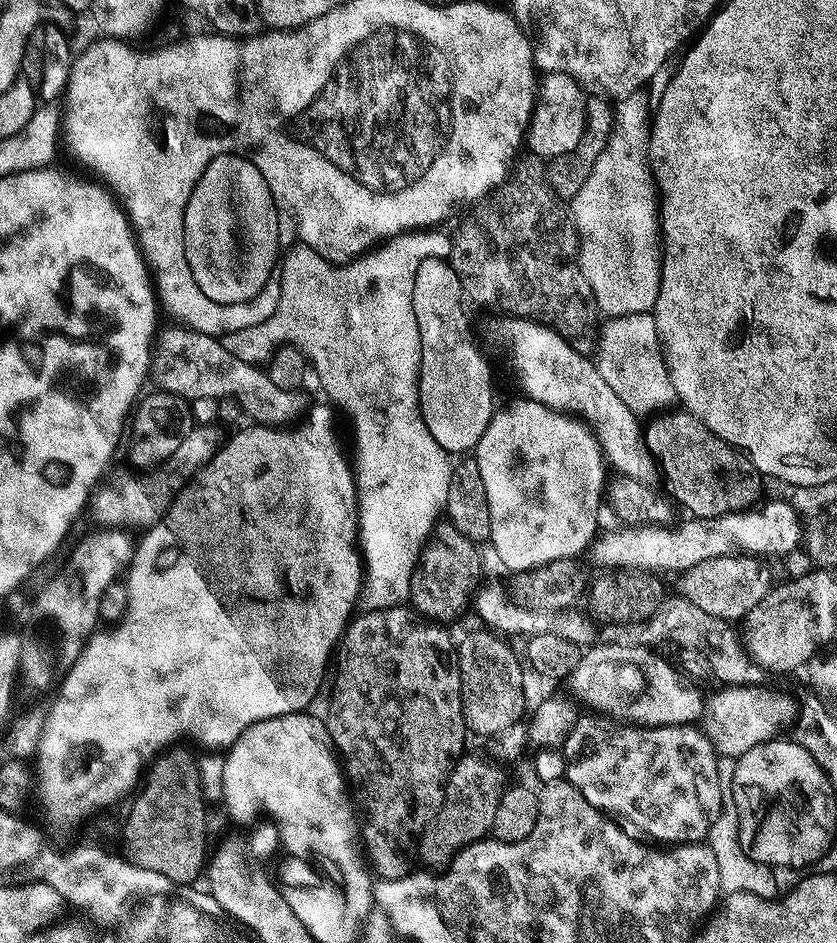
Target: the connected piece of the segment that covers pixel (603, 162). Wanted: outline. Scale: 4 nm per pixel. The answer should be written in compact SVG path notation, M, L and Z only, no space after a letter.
M637 94L619 101L614 108L614 127L610 138L588 171L586 182L582 182L582 190L578 190L570 202L570 219L576 225L576 235L580 237L580 272L586 282L590 282L597 309L608 318L652 312L658 298L660 268L658 246L654 241L658 230L658 210L653 204L654 185L646 167L649 131L650 109L647 99Z

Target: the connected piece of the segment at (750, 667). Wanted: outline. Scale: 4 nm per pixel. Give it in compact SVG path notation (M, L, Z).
M675 594L661 603L659 601L647 619L641 623L619 631L606 630L602 636L607 643L639 649L653 641L666 641L670 646L690 649L704 656L705 667L709 675L716 680L732 682L732 676L760 676L764 673L755 667L743 652L739 652L724 620L704 613L681 594Z

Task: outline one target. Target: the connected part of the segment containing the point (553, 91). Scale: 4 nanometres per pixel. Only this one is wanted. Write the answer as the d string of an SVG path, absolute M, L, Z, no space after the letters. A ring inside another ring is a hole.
M549 72L537 87L536 104L525 136L527 151L543 160L553 160L572 153L585 132L585 102L587 93L569 75Z

